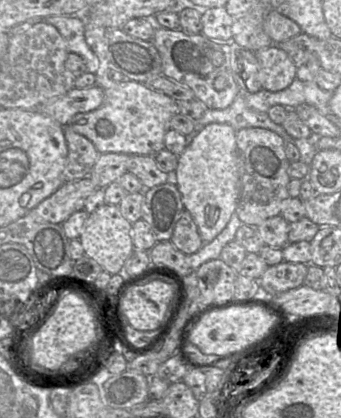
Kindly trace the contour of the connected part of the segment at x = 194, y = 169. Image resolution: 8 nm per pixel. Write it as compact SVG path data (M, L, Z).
M208 124L187 137L188 143L178 155L172 180L204 244L212 241L235 213L240 195L241 159L236 145L236 130L228 124Z

